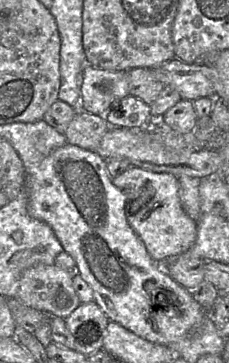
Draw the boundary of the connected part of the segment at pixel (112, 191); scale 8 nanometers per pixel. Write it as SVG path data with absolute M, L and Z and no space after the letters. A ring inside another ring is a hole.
M66 143L64 146L55 149L52 153L50 153L40 162L33 174L29 174L28 177L26 177L26 189L28 193L27 212L32 218L45 222L52 228L64 251L67 252L75 260L77 272L81 275L84 281L86 281L88 285L92 288L94 293L94 302L99 306L99 308L108 317L110 321L114 321L120 324L125 329L131 331L135 335L149 342L169 346L171 343L179 340L180 338L185 336L189 331L196 328L202 322L205 315L210 314L210 312L205 310L193 298L192 293L188 289L184 288L182 285L176 282L168 274L168 272L164 270L164 268L162 268L155 260L151 258L151 256L147 252L143 241L140 239L140 237L136 234L136 232L132 229L132 227L127 221L125 215L126 197L124 193L122 193L117 187L112 184L106 166L107 160L103 159L98 153L80 148L79 146ZM151 283L154 283L154 286L156 288L159 288L159 290L164 289L166 291L165 294L161 291L155 294L158 302L155 302L151 298ZM170 296L172 297L173 306L169 305L169 303L165 303L166 298L164 297Z

